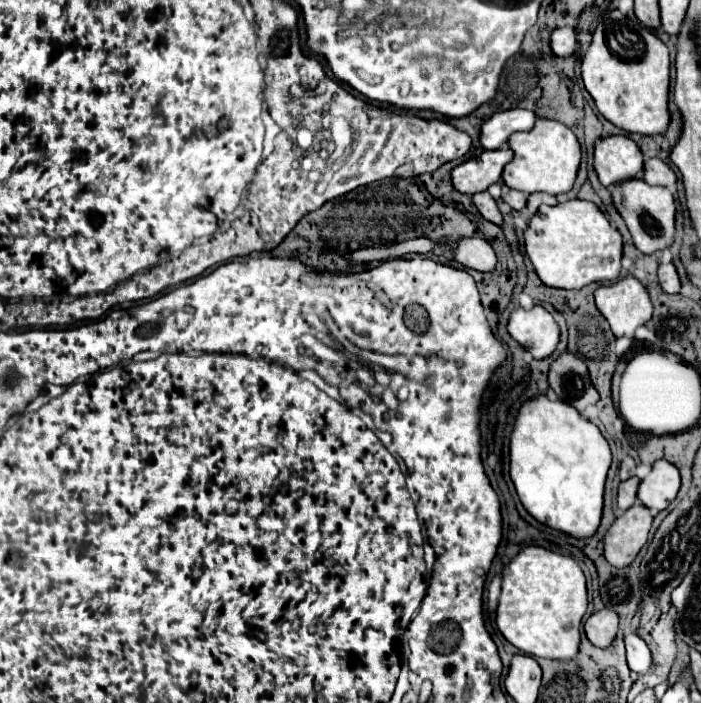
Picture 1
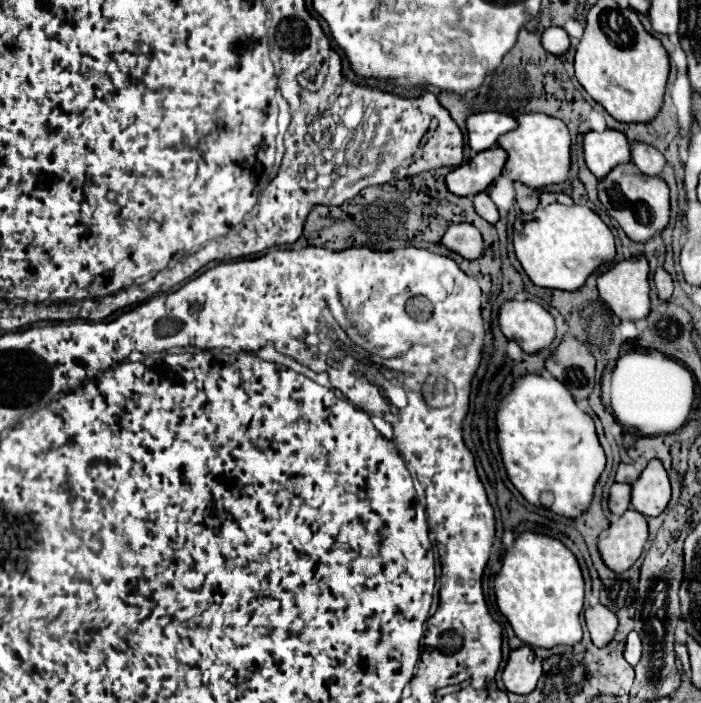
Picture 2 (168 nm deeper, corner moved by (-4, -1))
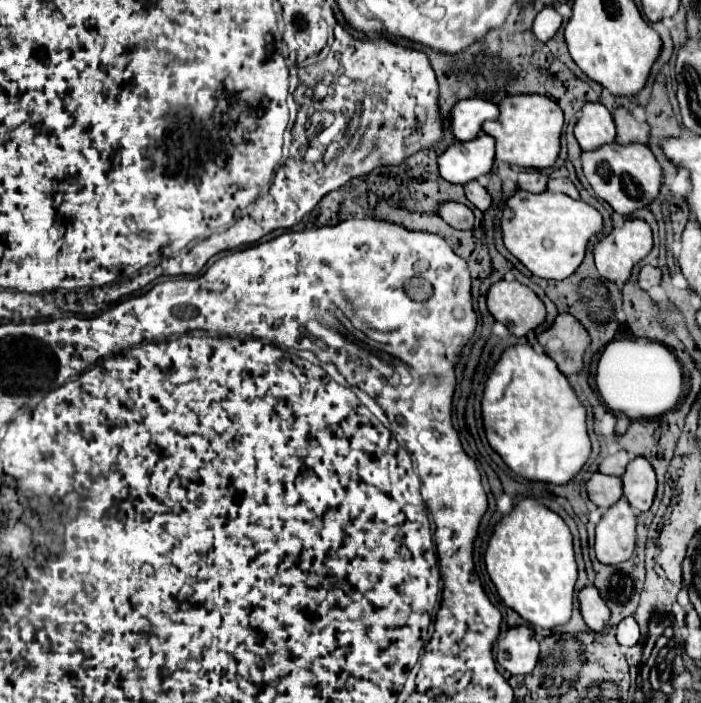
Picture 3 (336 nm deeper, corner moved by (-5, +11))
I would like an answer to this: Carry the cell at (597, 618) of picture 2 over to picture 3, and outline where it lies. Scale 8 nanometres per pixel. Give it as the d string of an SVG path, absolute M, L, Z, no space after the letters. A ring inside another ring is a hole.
M587 586L579 592L579 604L581 604L583 620L591 630L601 632L609 624L611 610L603 602L603 598L599 596L599 590L595 586Z

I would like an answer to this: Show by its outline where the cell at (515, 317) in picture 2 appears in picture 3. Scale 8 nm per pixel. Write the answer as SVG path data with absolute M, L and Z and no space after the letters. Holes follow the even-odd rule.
M517 280L495 282L487 292L487 308L493 318L505 324L515 336L525 336L545 322L545 304L525 284Z

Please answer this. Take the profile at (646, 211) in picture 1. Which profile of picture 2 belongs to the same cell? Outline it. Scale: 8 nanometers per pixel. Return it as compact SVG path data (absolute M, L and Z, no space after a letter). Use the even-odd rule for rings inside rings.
M634 162L618 164L598 180L598 200L634 242L646 242L654 234L660 234L670 220L670 190L666 182L660 176L644 176L634 168Z

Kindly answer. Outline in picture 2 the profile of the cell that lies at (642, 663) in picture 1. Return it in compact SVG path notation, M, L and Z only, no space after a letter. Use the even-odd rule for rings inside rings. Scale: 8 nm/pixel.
M630 632L628 638L626 638L626 644L624 644L624 658L628 664L636 666L638 660L642 656L642 642L640 642L640 636L636 632Z

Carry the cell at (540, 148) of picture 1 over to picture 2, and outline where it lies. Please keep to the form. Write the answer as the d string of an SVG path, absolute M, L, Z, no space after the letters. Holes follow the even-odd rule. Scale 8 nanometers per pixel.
M540 112L518 114L516 122L518 126L512 132L506 132L498 138L498 144L508 154L502 174L532 188L542 188L566 180L570 172L570 134L566 124Z

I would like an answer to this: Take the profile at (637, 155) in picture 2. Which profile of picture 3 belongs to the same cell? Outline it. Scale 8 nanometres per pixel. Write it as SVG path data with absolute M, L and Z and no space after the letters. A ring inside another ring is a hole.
M617 108L613 112L615 126L617 126L617 140L619 144L647 144L647 122L637 122L631 112L625 108Z

